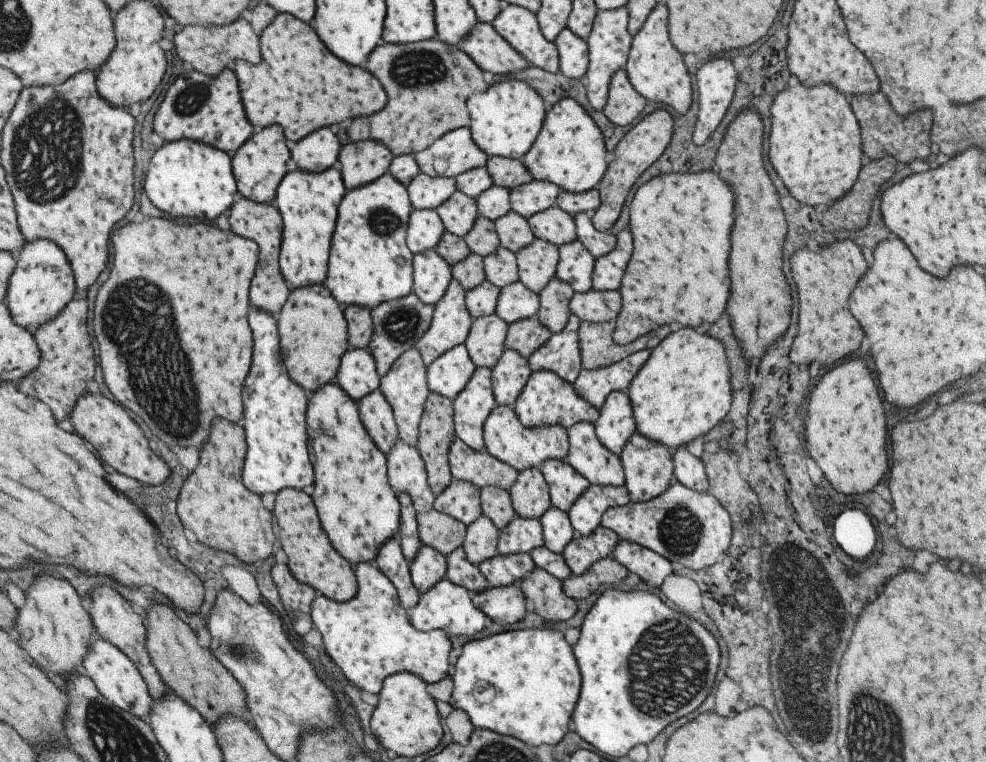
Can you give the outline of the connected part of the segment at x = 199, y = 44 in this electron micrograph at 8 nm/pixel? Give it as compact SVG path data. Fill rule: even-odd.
M244 18L222 26L186 26L174 35L173 41L176 54L182 60L190 62L194 69L209 77L218 76L222 70L232 68L235 61L248 60L252 64L258 64L262 60L259 36Z

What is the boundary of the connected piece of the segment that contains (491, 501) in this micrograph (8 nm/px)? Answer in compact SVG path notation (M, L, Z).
M488 485L480 491L481 511L501 531L518 514L513 507L511 494L506 489Z

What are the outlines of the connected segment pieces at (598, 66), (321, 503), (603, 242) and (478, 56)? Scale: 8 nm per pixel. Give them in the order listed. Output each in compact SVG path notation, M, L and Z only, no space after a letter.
M626 5L617 9L597 9L592 30L586 40L589 52L589 65L584 76L587 97L596 110L603 110L609 98L611 78L615 71L624 69L629 59L633 36L628 30L629 10Z
M336 382L321 386L309 394L307 404L307 433L309 454L316 472L312 500L320 514L320 522L334 548L350 562L374 562L379 548L392 537L398 537L401 508L397 494L386 474L384 456L362 424L357 403Z
M578 213L573 217L577 228L577 239L582 242L595 259L614 250L617 245L617 237L610 232L600 232L586 213Z
M478 21L459 47L483 70L492 74L514 74L530 65L514 47L496 32L492 23Z

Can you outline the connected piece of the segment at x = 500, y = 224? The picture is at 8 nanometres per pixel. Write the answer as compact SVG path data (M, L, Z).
M508 211L504 216L497 218L494 224L500 246L513 253L531 245L536 239L528 219L520 216L516 211Z

